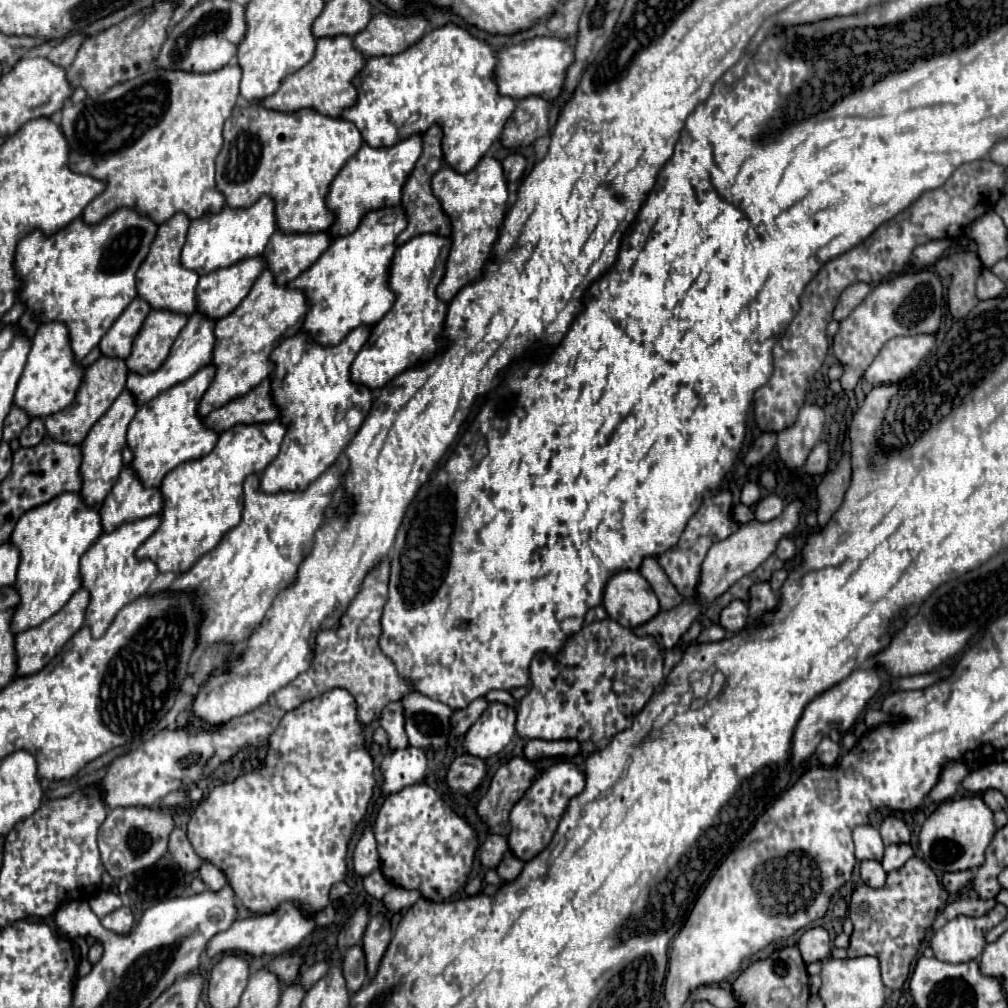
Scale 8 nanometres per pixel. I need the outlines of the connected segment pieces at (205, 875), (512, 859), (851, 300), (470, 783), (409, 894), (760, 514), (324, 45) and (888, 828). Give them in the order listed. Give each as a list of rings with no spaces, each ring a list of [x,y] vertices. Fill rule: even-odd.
[[[204,862],[204,864],[200,866],[198,876],[200,876],[200,880],[202,880],[212,892],[218,892],[218,890],[222,890],[222,888],[226,886],[224,874],[222,874],[214,864],[210,864],[210,862]]]
[[[508,852],[504,856],[504,860],[500,862],[500,866],[496,868],[496,872],[498,872],[502,882],[512,882],[512,880],[516,880],[520,876],[522,868],[524,868],[524,862],[516,860],[516,856],[512,856],[512,852]]]
[[[856,282],[856,284],[848,286],[836,304],[834,320],[838,320],[838,322],[844,320],[848,316],[848,312],[852,312],[852,308],[856,308],[868,296],[868,292],[870,292],[870,286],[866,282]]]
[[[464,754],[464,756],[458,756],[450,768],[448,768],[448,776],[446,776],[446,784],[450,786],[452,792],[472,792],[476,790],[482,780],[486,778],[486,762],[476,758],[476,756],[470,756],[470,754]]]
[[[390,888],[386,892],[386,896],[382,898],[382,904],[384,908],[390,912],[390,914],[396,914],[408,906],[412,906],[416,900],[420,898],[420,892],[412,892],[412,890],[404,890],[404,888]]]
[[[770,494],[770,496],[766,496],[766,498],[762,498],[758,502],[758,506],[756,506],[756,518],[760,522],[770,522],[770,520],[778,518],[782,514],[782,510],[784,510],[782,500],[776,494]]]
[[[350,36],[318,38],[314,58],[304,68],[288,76],[276,94],[264,98],[264,104],[268,104],[268,108],[320,108],[320,112],[328,116],[340,116],[358,100],[354,78],[362,72],[364,62],[364,54],[354,46]]]
[[[894,816],[886,818],[880,826],[880,834],[886,846],[890,844],[908,844],[910,842],[910,832],[906,828],[906,824]]]

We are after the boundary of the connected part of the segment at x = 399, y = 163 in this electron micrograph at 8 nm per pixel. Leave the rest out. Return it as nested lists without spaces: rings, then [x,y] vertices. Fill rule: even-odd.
[[[412,134],[406,140],[396,142],[390,148],[372,148],[366,142],[360,146],[356,156],[352,156],[344,168],[338,172],[338,176],[332,182],[332,188],[328,192],[328,208],[336,212],[336,222],[328,230],[332,236],[344,236],[348,232],[354,232],[360,224],[360,218],[378,208],[396,206],[402,198],[402,188],[412,174],[418,158],[422,152],[422,134]]]

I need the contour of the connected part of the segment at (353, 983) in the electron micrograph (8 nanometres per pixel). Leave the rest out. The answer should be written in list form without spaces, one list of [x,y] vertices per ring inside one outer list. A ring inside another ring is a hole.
[[[352,946],[346,950],[344,962],[342,962],[342,972],[346,978],[346,988],[350,994],[358,992],[364,982],[366,982],[366,962],[364,962],[364,952],[360,946]]]

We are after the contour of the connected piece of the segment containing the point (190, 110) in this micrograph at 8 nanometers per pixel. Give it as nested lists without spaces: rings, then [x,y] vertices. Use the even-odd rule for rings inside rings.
[[[226,64],[224,68],[206,74],[152,66],[138,78],[116,84],[98,98],[86,98],[78,104],[66,104],[62,110],[60,126],[72,148],[72,170],[96,176],[108,184],[106,190],[86,206],[82,214],[84,222],[96,224],[122,206],[136,206],[138,212],[152,216],[156,224],[162,224],[176,212],[184,212],[190,220],[200,218],[206,210],[220,212],[226,200],[214,182],[216,156],[220,154],[224,142],[222,126],[238,100],[240,76],[242,68],[238,64]]]

